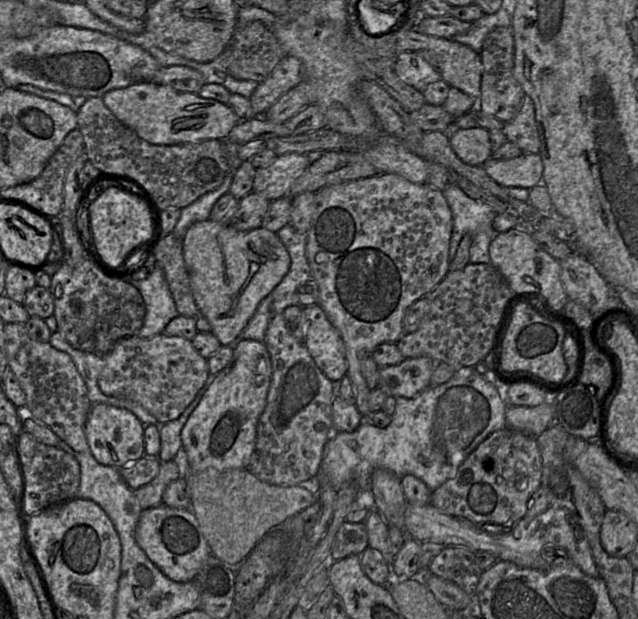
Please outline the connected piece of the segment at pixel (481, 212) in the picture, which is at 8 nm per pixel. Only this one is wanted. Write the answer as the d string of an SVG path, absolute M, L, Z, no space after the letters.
M458 185L443 191L443 195L453 218L449 263L454 259L462 237L470 234L473 242L469 262L490 264L489 247L496 234L493 222L497 213L490 206L470 198Z

